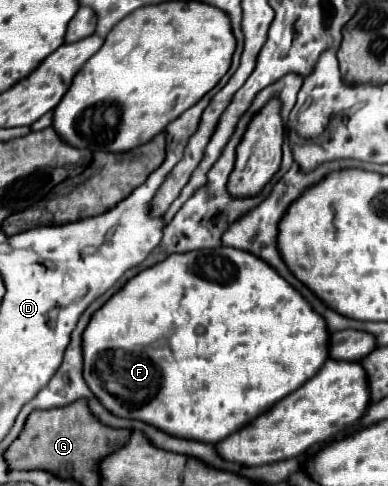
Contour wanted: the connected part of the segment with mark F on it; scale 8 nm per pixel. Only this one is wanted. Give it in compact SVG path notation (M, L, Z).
M221 246L215 250L171 254L157 266L147 268L131 278L103 308L99 308L83 334L83 376L93 394L115 416L155 422L155 426L159 426L161 430L171 430L173 434L179 434L179 438L199 438L199 442L217 444L253 422L263 412L271 410L279 400L311 380L329 360L329 344L331 332L327 328L327 322L323 322L323 316L317 314L305 300L305 296L287 280L283 280L273 266L267 266L267 262L255 258L255 254L247 254L245 250L231 250Z

